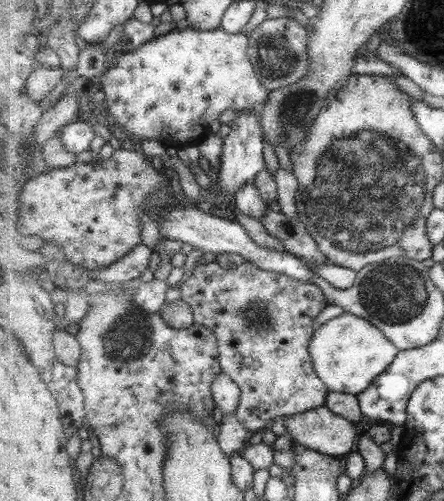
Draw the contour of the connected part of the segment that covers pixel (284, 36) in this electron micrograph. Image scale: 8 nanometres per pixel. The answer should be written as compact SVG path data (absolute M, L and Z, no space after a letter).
M290 17L266 19L249 34L249 55L257 75L270 91L297 83L309 69L309 32Z

